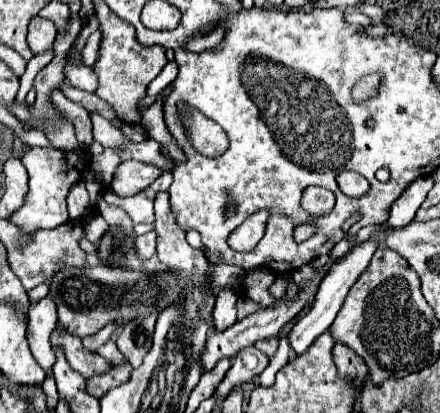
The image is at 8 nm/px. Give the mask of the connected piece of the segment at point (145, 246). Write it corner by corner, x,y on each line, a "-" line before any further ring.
155,232
137,236
135,238
135,250
137,250
139,258
143,258
143,260
151,258
155,254

